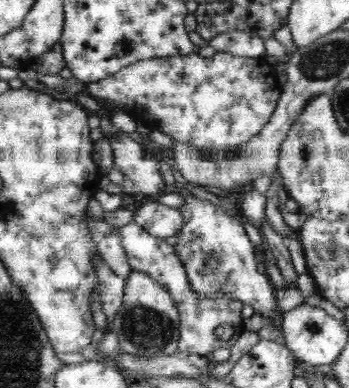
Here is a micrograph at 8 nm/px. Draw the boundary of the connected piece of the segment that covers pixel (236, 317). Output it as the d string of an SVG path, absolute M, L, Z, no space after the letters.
M134 221L119 227L120 242L126 252L130 269L145 272L150 278L157 280L173 298L180 315L180 339L178 346L181 352L197 355L207 355L216 349L231 348L239 335L247 329L241 310L244 303L230 294L198 294L190 289L186 271L178 258L175 248L165 242L165 238L158 238L147 233Z

